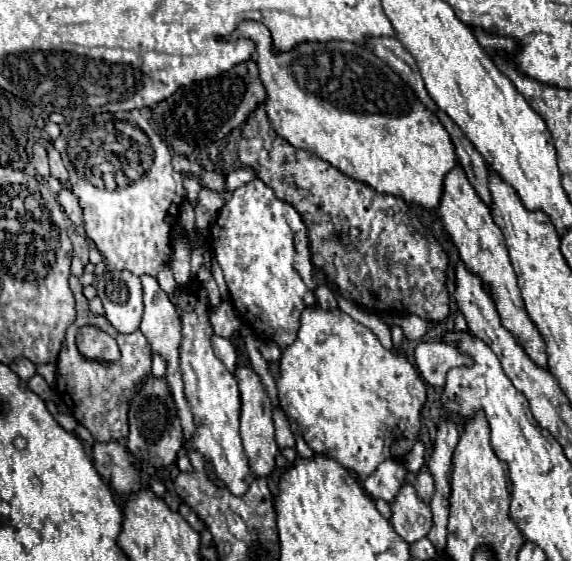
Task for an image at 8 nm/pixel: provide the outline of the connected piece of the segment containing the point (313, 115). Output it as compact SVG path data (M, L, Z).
M241 21L237 25L237 29L223 37L225 41L235 41L239 37L245 37L245 39L251 39L255 43L255 63L259 67L259 79L267 91L267 99L265 99L265 111L267 111L267 117L269 117L269 123L271 127L275 129L277 135L281 135L283 139L287 139L293 147L297 149L305 149L305 151L311 151L315 153L317 157L321 157L323 161L329 161L333 167L337 167L339 171L343 171L345 175L361 181L361 183L367 183L371 187L375 187L377 191L383 191L383 193L389 193L389 195L399 195L403 197L407 203L419 203L421 207L425 209L437 209L439 207L439 199L441 199L441 193L443 193L443 179L445 175L457 165L457 159L455 159L455 147L451 147L451 137L447 135L445 127L439 123L439 119L435 119L435 113L427 111L423 107L423 103L419 103L417 95L407 87L407 83L403 83L399 79L399 75L395 75L395 71L391 71L379 57L371 55L369 49L365 47L359 47L357 43L349 43L349 41L327 41L327 43L319 43L319 41L305 41L305 43L299 43L295 45L291 51L273 51L273 41L271 41L271 33L269 29L259 23L259 21Z

